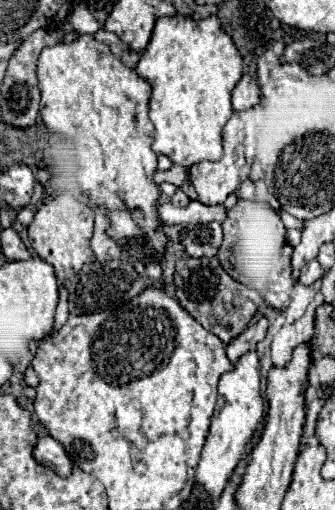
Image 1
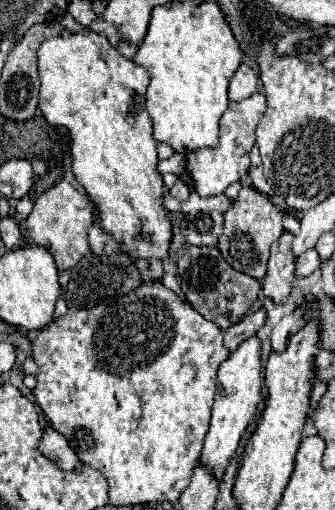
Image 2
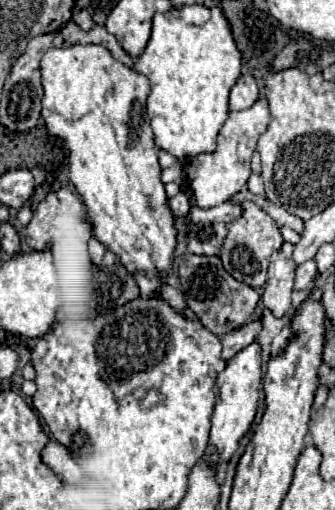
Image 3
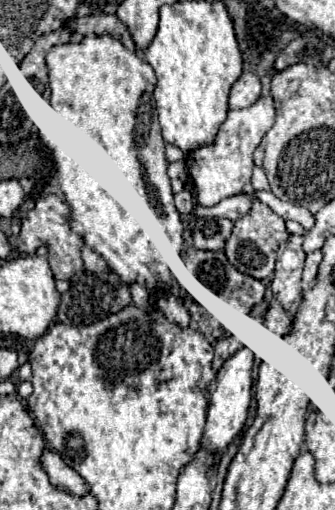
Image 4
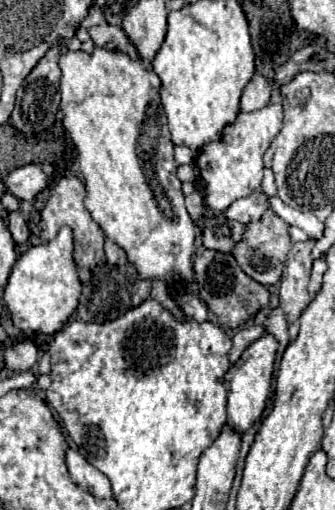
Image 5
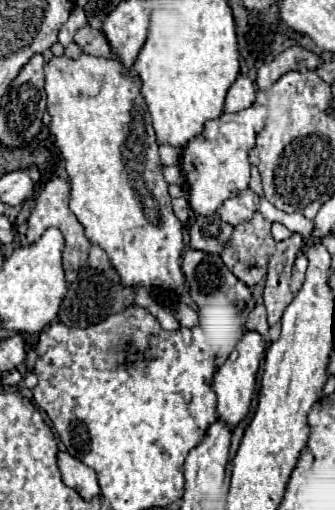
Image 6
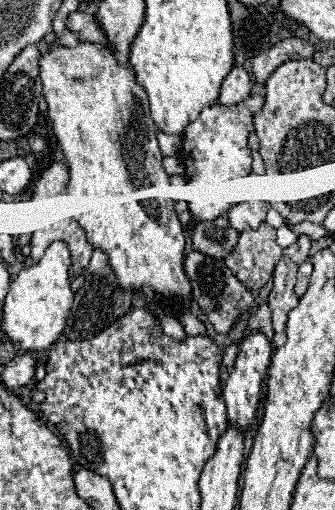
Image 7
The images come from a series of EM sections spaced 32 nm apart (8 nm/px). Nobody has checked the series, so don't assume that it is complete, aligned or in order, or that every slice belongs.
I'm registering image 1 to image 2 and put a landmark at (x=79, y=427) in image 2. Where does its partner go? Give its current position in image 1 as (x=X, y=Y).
(x=78, y=436)

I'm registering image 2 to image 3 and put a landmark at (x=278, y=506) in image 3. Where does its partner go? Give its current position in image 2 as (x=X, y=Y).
(x=279, y=496)

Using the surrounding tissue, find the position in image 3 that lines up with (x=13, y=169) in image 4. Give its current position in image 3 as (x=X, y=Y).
(x=23, y=159)

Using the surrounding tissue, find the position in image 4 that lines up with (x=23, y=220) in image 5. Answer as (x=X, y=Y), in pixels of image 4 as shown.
(x=2, y=234)

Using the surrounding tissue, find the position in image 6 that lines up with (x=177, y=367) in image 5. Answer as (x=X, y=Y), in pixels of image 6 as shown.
(x=164, y=369)

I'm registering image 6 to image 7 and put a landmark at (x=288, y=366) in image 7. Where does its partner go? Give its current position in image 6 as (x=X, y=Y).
(x=282, y=362)

